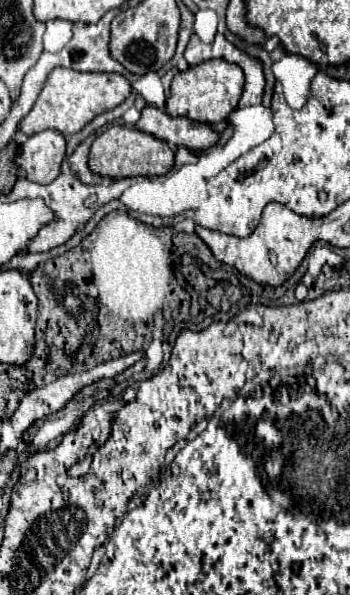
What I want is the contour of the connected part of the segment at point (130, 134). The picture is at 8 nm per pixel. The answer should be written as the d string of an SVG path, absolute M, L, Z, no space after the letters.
M113 124L95 138L89 150L87 166L93 174L111 178L133 178L133 176L161 176L173 168L173 150L151 134L133 130L129 126Z

